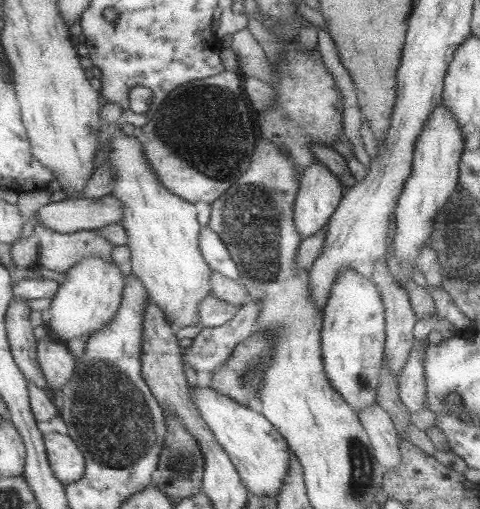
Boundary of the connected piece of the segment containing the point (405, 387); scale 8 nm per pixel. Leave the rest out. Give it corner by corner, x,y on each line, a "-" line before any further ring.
418,339
410,352
407,364
397,376
400,399
409,411
422,412
427,401
427,385
425,382
423,355
428,341

